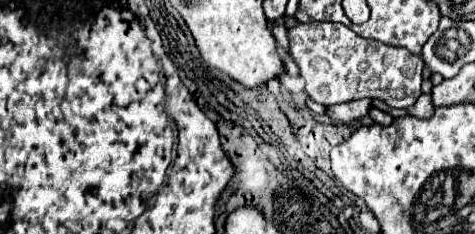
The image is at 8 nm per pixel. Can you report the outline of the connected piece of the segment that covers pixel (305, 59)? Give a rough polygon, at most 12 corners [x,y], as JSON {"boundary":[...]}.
{"boundary":[[297,23],[289,55],[323,105],[411,107],[421,55],[339,23]]}

